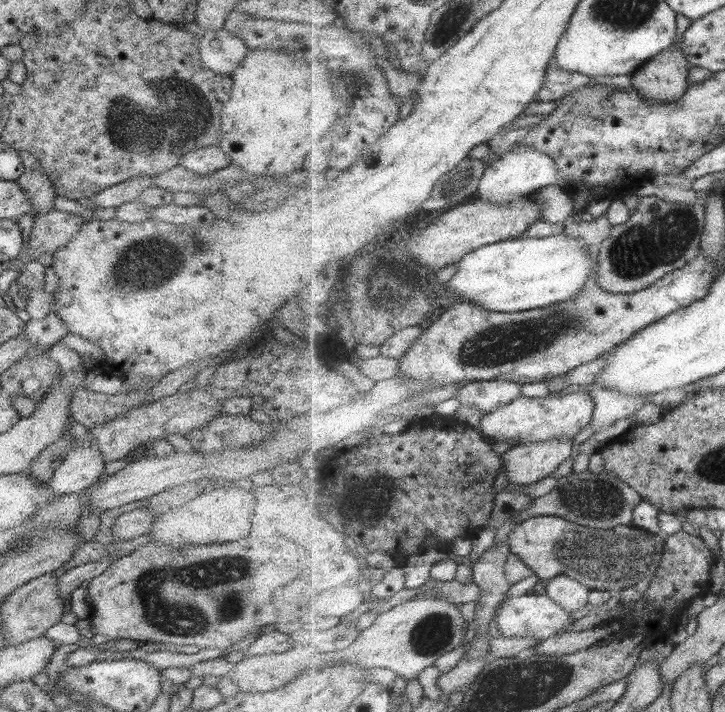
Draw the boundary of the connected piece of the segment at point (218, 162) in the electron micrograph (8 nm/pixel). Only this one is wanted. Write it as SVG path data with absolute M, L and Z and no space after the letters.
M219 145L198 148L180 157L180 166L194 174L210 174L230 165L232 160Z

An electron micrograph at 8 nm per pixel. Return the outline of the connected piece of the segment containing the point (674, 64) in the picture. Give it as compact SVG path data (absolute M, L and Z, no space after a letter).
M682 40L644 65L632 75L632 85L642 97L650 101L678 101L692 86L690 72L692 65L684 53Z

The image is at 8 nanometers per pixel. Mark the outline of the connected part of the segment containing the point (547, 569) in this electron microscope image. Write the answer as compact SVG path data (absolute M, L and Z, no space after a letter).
M550 515L521 522L508 541L512 552L518 554L539 578L554 580L565 575L597 591L617 592L644 580L655 581L666 557L667 536L634 523L606 530Z

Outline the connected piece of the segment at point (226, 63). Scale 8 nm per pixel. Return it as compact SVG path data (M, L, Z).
M226 29L205 31L199 48L202 62L214 72L231 75L248 54L247 44Z

